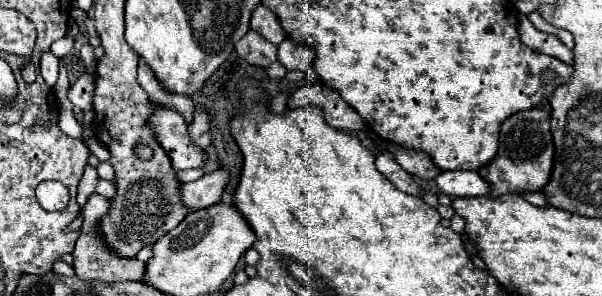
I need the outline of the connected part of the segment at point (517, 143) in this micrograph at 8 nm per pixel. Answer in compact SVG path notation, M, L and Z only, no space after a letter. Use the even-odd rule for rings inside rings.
M543 108L523 110L507 118L501 126L499 134L499 152L497 156L479 170L479 176L483 176L491 184L489 198L499 198L507 192L539 192L547 184L547 178L551 178L551 166L553 166L553 136L551 136L551 116Z

